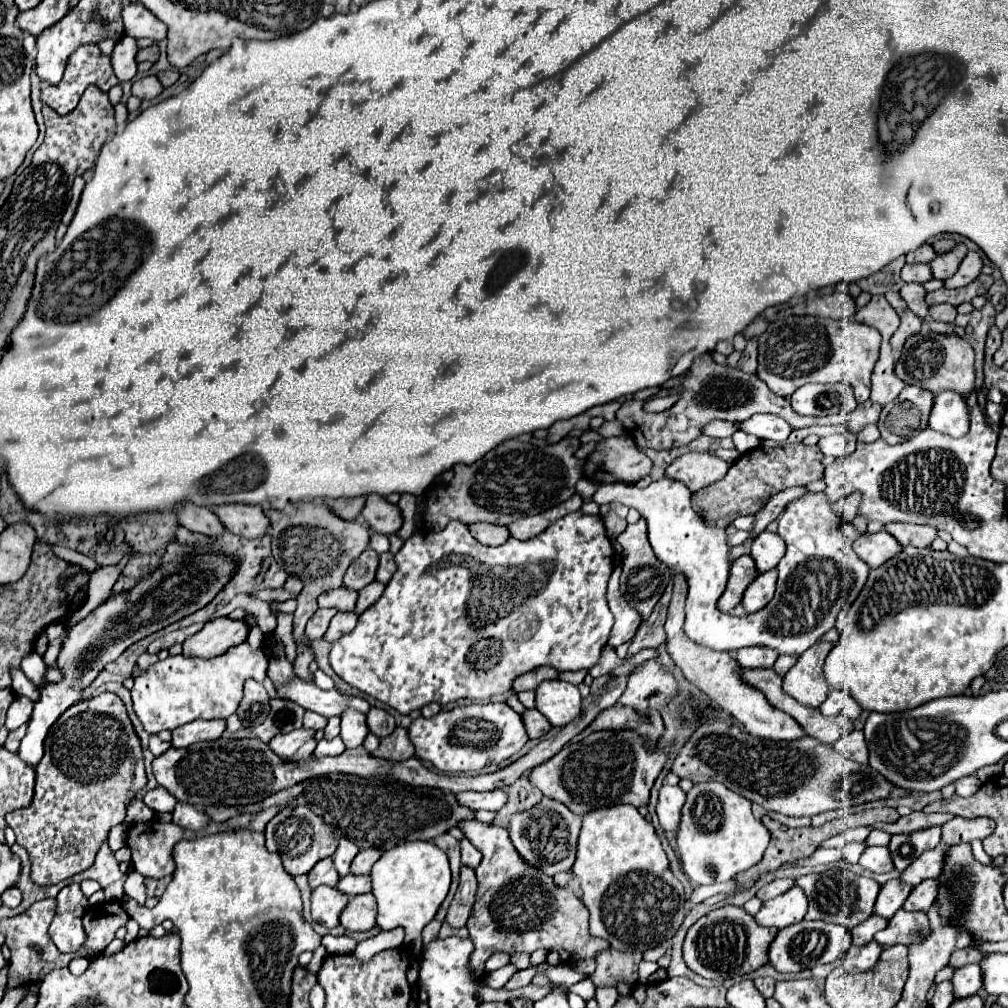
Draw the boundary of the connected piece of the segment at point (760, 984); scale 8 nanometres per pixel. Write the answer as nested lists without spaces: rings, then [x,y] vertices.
[[[757,977],[755,979],[755,987],[761,991],[763,997],[773,997],[773,993],[775,993],[775,979],[771,979],[771,977]]]

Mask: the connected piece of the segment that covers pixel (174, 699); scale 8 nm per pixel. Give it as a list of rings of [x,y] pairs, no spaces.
[[[267,635],[265,643],[259,649],[253,649],[247,641],[241,645],[231,647],[227,653],[219,655],[219,657],[211,657],[211,659],[191,659],[191,657],[167,657],[165,661],[159,661],[155,665],[151,665],[141,677],[135,679],[135,685],[131,689],[131,697],[133,697],[133,709],[139,717],[139,721],[143,723],[147,733],[159,733],[163,729],[177,729],[179,725],[191,723],[195,719],[227,719],[229,715],[233,715],[239,707],[239,699],[243,699],[243,683],[247,679],[255,679],[259,683],[263,683],[267,679],[267,667],[269,661],[273,659],[273,645],[271,645],[271,635]]]

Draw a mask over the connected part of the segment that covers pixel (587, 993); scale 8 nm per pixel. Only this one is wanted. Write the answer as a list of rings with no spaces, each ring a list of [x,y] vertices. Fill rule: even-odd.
[[[585,977],[585,979],[581,979],[579,983],[571,985],[571,987],[569,987],[569,991],[571,991],[571,993],[581,995],[585,1001],[589,1001],[589,999],[593,999],[593,997],[595,997],[595,985],[593,985],[591,977]]]

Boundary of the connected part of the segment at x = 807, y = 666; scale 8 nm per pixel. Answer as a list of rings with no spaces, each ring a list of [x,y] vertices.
[[[827,641],[811,645],[783,677],[783,689],[807,707],[819,707],[827,697],[829,685],[823,675],[823,663],[831,647]]]

